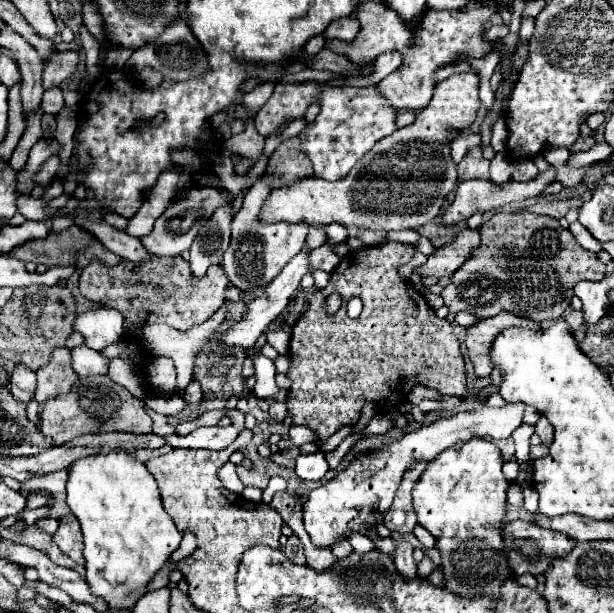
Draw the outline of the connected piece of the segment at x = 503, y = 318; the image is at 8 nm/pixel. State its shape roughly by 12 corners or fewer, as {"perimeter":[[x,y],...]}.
{"perimeter":[[512,313],[478,319],[466,329],[476,377],[488,377],[488,347],[504,327],[534,327]]}

